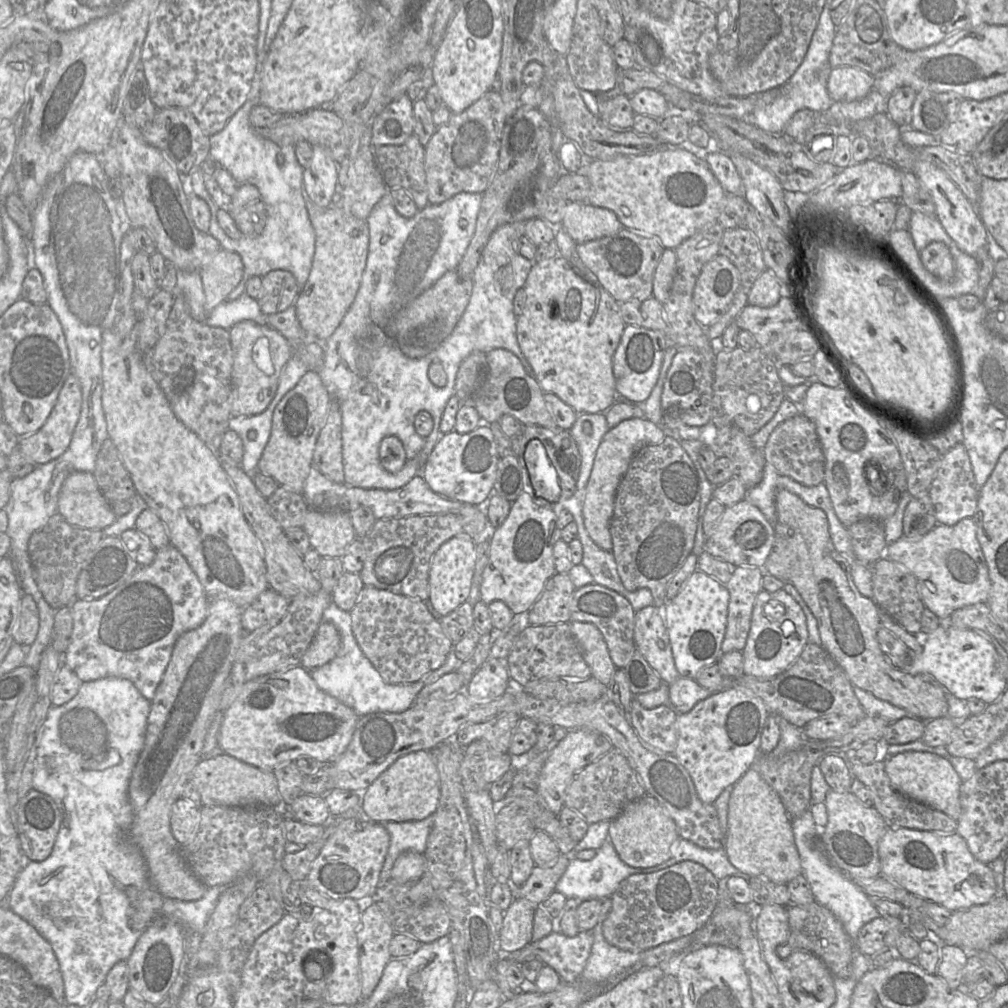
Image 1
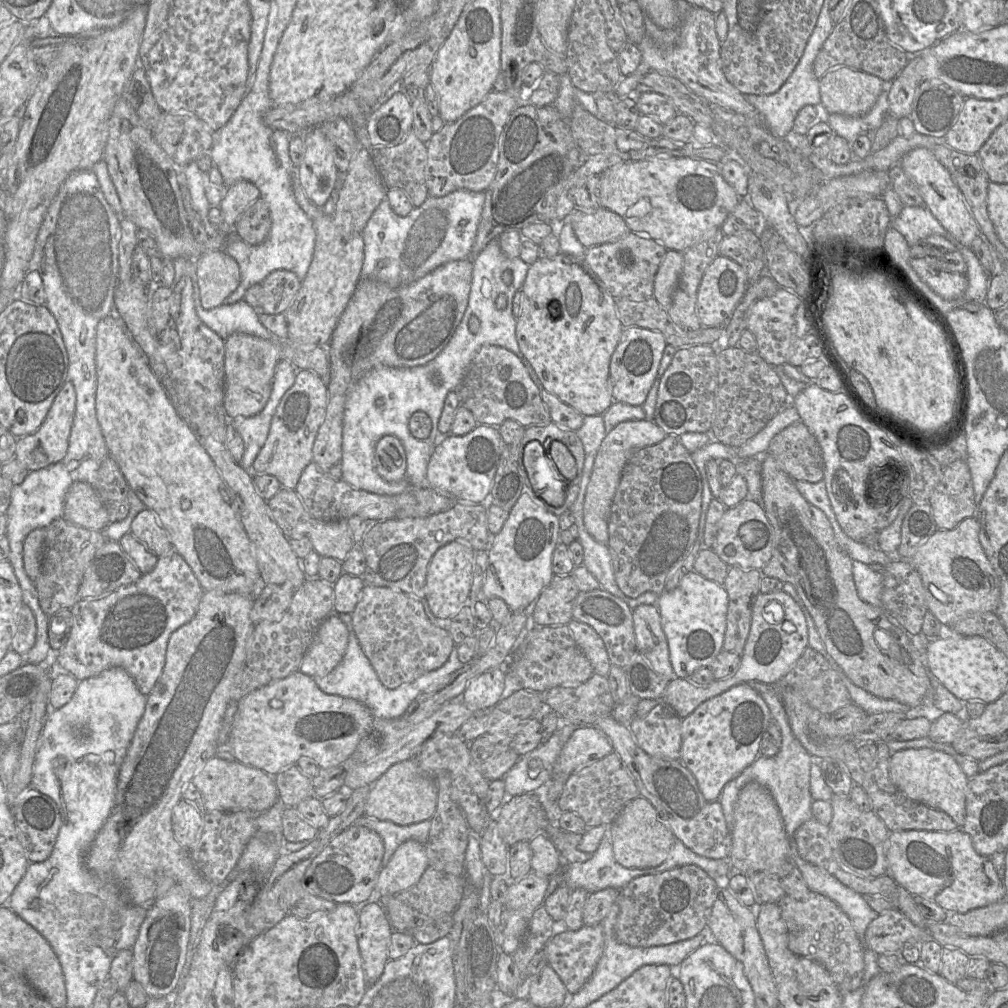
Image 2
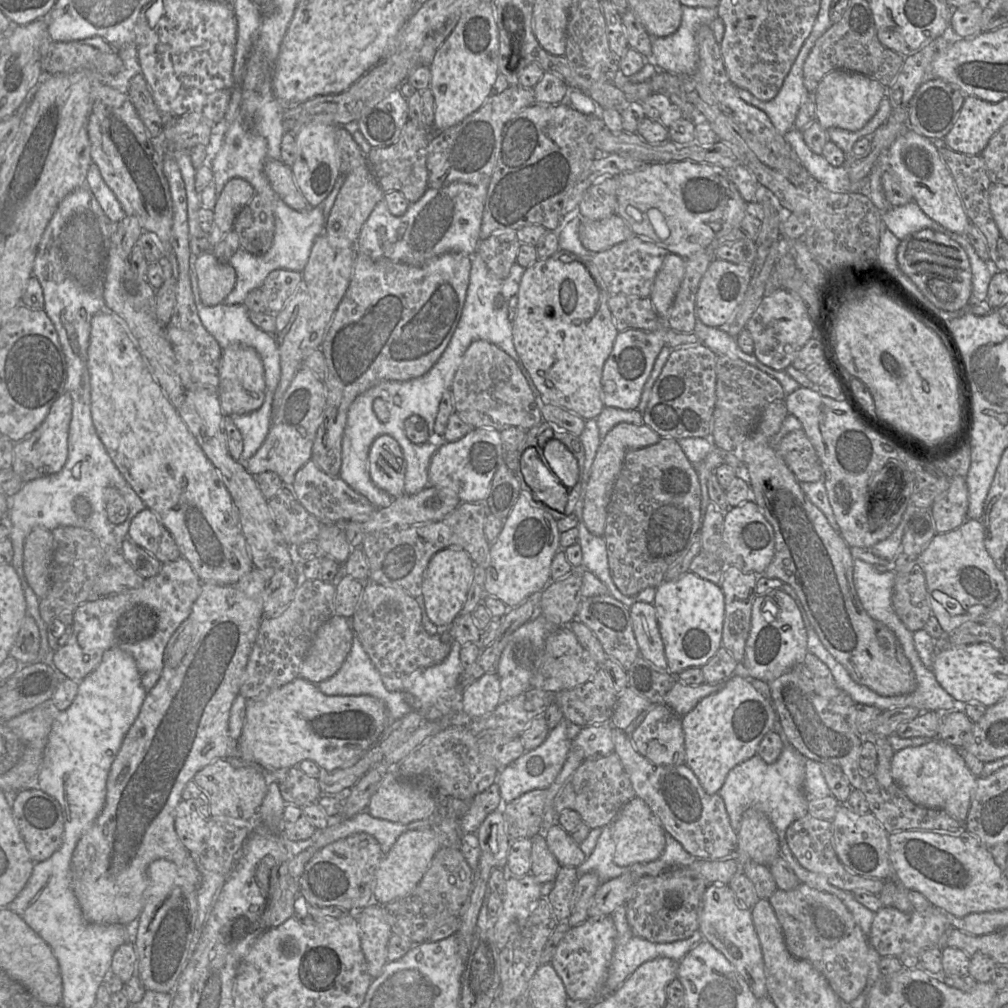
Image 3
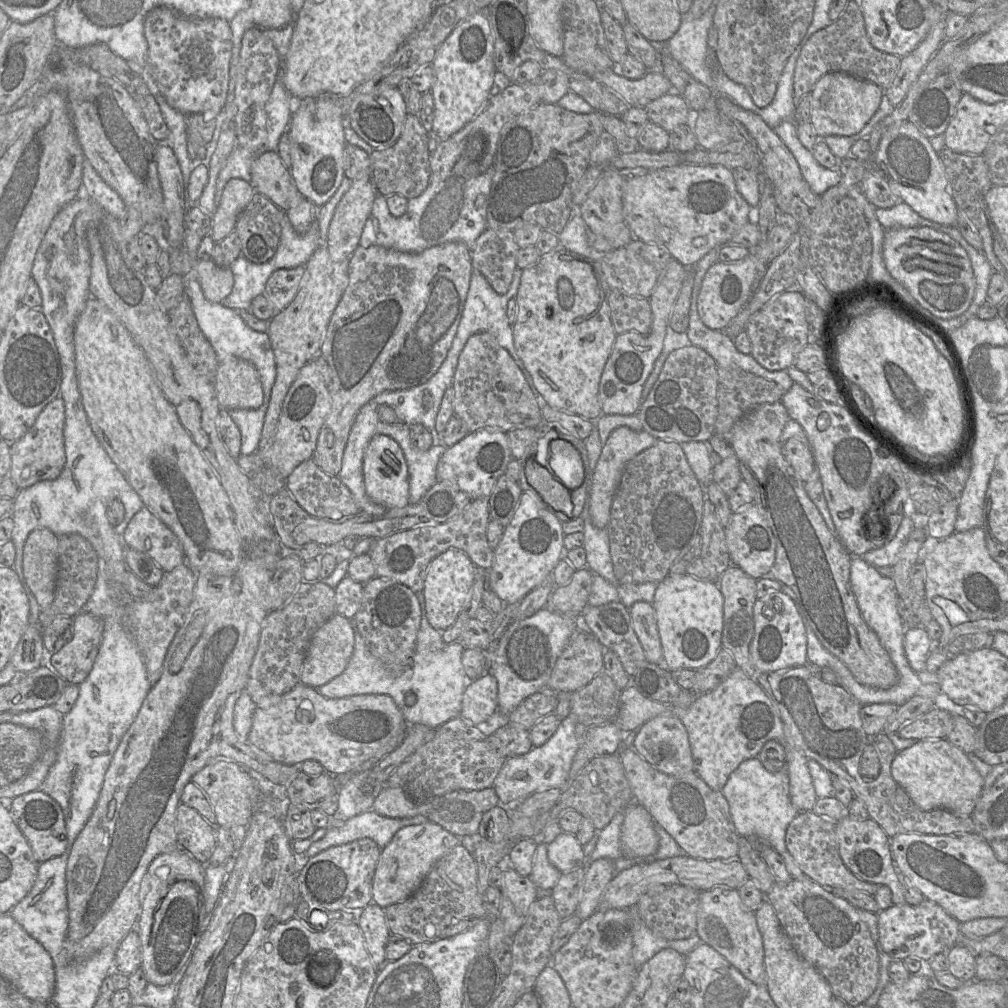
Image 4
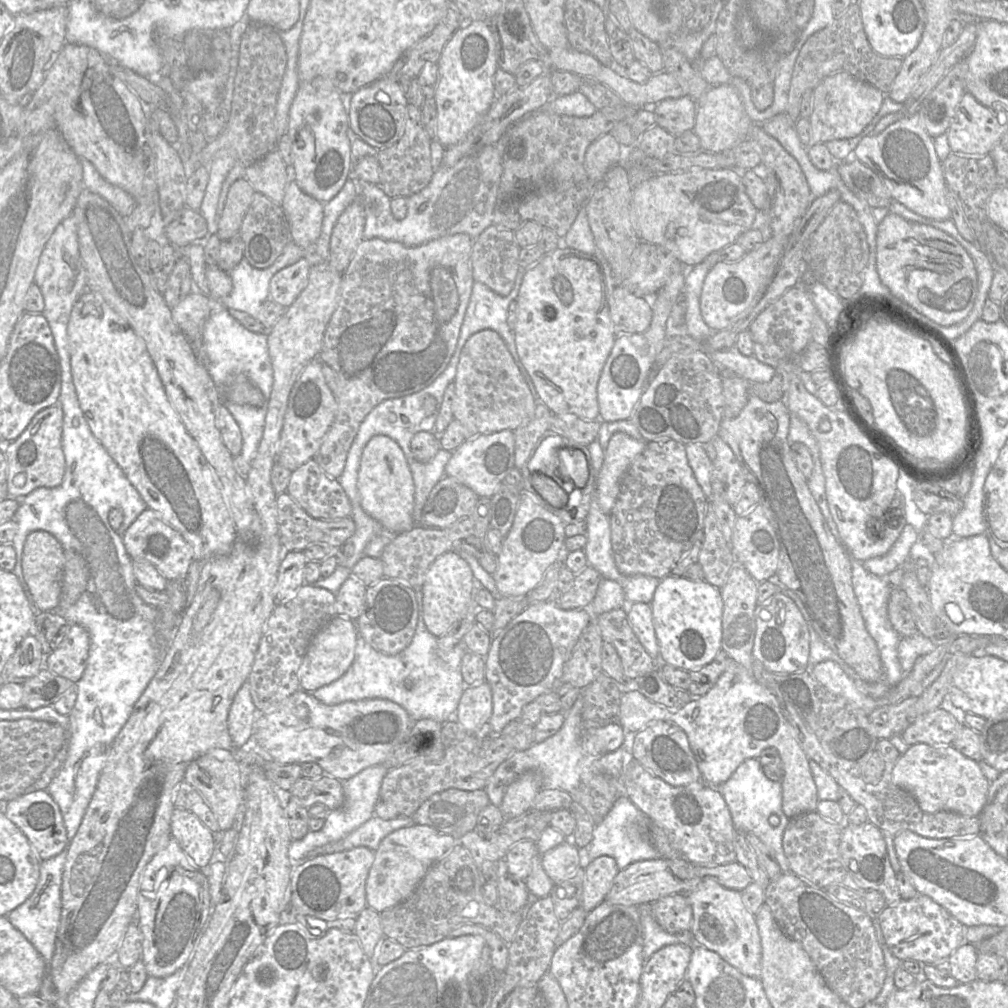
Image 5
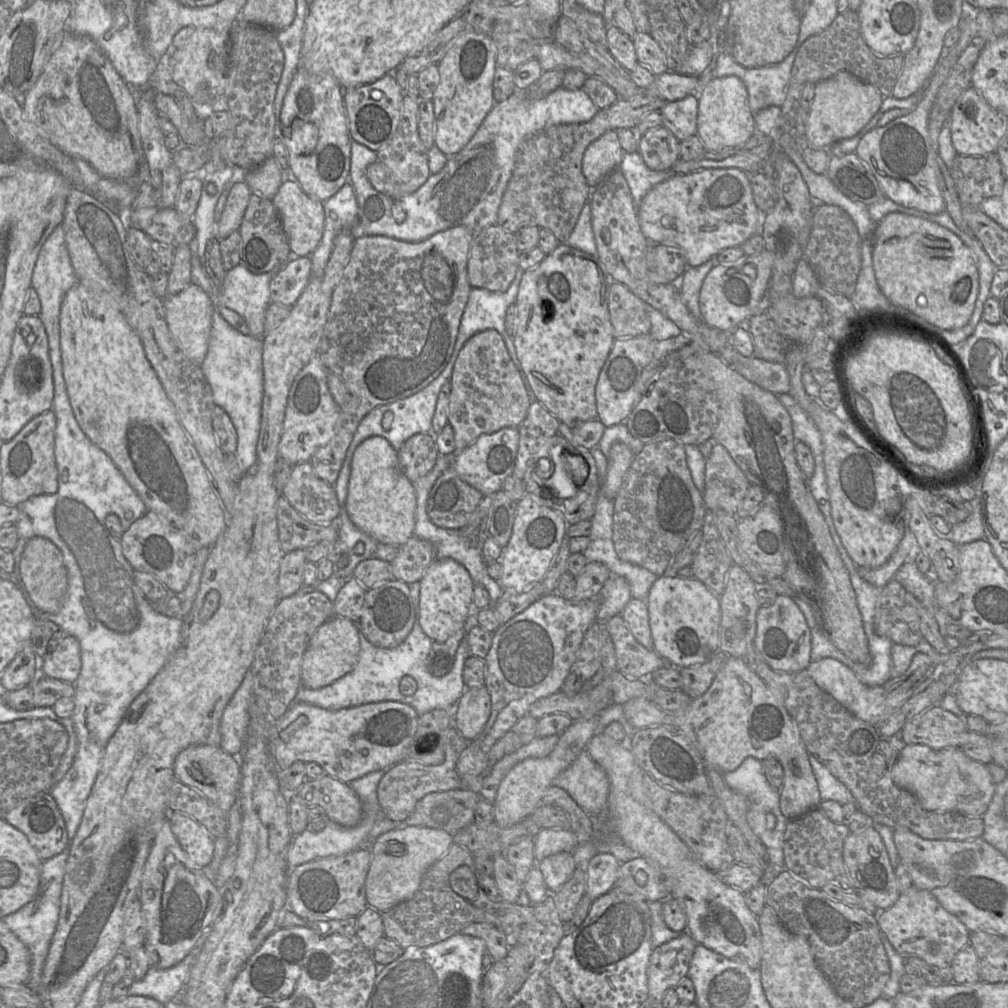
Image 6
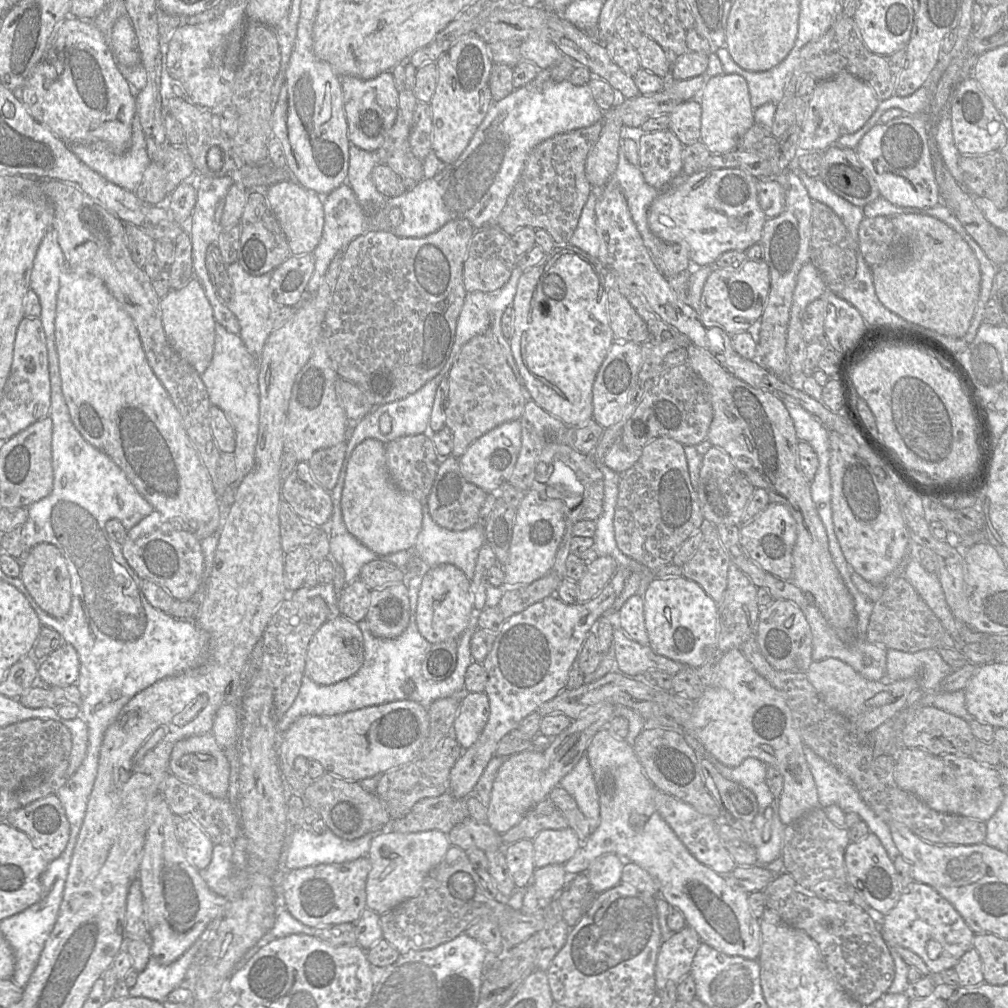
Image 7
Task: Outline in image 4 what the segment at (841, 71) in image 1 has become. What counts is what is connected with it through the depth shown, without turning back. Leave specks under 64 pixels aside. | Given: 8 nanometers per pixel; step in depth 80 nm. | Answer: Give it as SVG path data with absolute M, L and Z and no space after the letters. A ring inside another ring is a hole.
M845 72L824 74L811 90L810 122L819 137L858 133L877 111L884 91L875 83Z

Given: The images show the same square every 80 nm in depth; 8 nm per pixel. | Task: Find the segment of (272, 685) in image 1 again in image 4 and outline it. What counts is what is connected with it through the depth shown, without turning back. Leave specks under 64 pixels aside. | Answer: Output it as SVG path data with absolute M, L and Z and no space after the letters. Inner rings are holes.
M299 683L267 707L256 707L247 742L266 753L273 761L300 765L307 760L318 762L332 776L350 774L371 759L392 736L408 724L395 702L387 695L362 694L345 698L326 698L315 688Z

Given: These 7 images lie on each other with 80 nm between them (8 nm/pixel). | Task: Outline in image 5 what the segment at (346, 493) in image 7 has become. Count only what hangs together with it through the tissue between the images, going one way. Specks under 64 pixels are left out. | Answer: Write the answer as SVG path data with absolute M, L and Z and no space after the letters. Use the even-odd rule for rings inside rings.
M375 435L365 445L361 455L357 488L361 507L369 516L377 520L387 533L395 535L408 531L415 526L413 519L414 482L412 474L402 449L390 437L386 435Z

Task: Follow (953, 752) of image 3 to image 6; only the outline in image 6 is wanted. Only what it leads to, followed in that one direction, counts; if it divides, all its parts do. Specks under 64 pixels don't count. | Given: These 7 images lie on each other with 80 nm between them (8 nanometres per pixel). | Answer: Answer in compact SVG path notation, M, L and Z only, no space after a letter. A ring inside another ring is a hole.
M908 744L899 753L892 780L899 788L912 792L928 811L957 812L969 817L983 816L996 786L988 767L968 757L960 748L934 750L922 744Z

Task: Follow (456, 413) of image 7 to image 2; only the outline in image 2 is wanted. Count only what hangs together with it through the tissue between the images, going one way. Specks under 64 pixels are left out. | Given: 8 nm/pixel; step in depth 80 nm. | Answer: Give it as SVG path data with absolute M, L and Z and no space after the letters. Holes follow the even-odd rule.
M482 346L471 359L455 391L460 406L471 411L478 424L499 427L506 419L513 419L526 428L552 422L539 389L531 380L521 360L501 346Z

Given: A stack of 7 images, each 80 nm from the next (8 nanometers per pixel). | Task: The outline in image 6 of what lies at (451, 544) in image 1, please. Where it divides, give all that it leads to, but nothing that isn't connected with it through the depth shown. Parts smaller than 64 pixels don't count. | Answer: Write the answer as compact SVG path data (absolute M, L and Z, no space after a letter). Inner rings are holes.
M452 558L436 559L424 572L420 580L419 622L424 633L432 640L444 642L464 627L473 609L475 582L468 570Z

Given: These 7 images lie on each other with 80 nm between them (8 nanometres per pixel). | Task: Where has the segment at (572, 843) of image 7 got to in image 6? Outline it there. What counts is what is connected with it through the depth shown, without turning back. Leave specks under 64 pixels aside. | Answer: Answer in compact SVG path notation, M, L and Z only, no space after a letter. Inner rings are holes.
M542 828L534 838L534 857L538 863L560 852L573 852L577 846L571 829Z

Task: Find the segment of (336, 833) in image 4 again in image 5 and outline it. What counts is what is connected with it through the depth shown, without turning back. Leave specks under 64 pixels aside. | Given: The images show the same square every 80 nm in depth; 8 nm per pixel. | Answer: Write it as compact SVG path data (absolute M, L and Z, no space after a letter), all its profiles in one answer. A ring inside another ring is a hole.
M374 815L343 839L315 848L307 855L307 859L351 850L359 846L365 846L370 850L376 851L387 835L398 829L413 825L415 823L412 817L398 816L394 819L384 820Z

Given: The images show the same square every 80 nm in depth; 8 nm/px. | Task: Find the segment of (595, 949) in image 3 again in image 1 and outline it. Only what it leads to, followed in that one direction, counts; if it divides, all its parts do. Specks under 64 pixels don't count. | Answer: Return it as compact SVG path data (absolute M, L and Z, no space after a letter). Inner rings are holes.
M558 930L552 931L544 938L531 941L523 948L504 954L518 964L532 959L539 959L551 967L565 983L579 980L593 944L591 931L581 931L568 937Z

